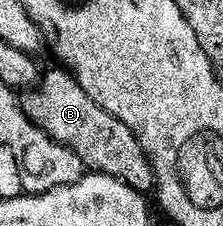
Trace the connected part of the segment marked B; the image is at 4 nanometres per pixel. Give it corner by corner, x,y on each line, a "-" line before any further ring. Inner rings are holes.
56,67
49,74
42,76
39,87
34,87
20,98
21,107
27,119
35,123
55,143
75,151
79,159
83,159
86,170
103,175
118,177
127,182
131,188
149,195
154,192
157,177
149,162
149,156
143,151
139,139
127,127
127,123
119,123
111,111
103,111
83,87
73,78
73,74
64,68

